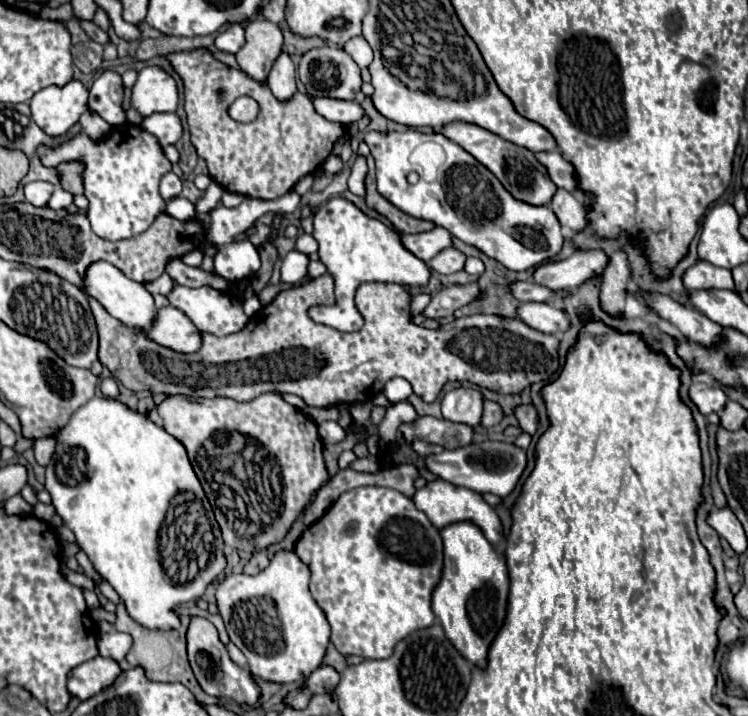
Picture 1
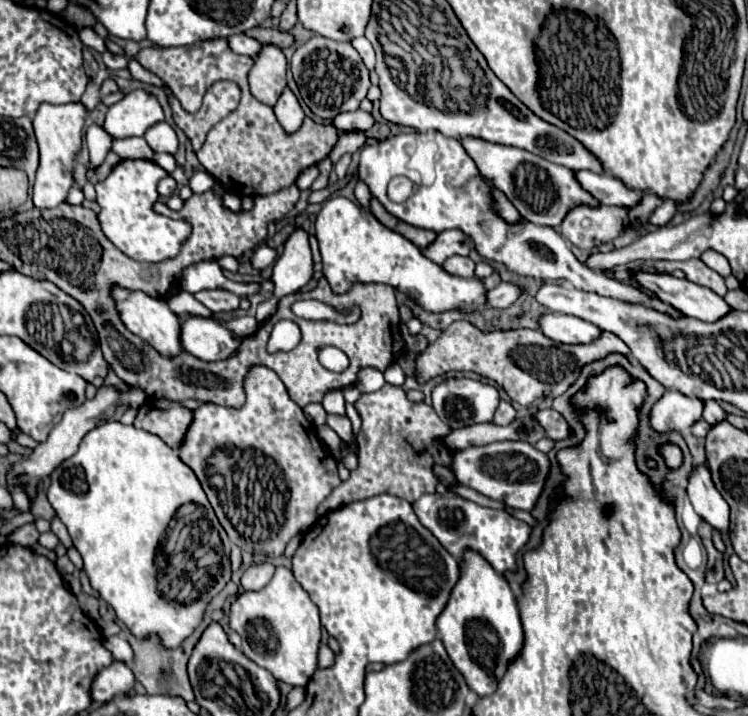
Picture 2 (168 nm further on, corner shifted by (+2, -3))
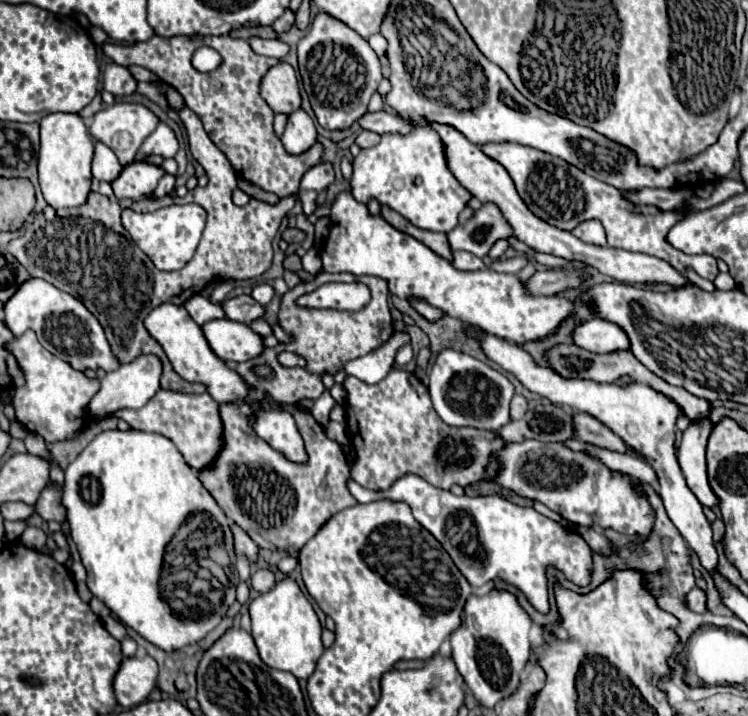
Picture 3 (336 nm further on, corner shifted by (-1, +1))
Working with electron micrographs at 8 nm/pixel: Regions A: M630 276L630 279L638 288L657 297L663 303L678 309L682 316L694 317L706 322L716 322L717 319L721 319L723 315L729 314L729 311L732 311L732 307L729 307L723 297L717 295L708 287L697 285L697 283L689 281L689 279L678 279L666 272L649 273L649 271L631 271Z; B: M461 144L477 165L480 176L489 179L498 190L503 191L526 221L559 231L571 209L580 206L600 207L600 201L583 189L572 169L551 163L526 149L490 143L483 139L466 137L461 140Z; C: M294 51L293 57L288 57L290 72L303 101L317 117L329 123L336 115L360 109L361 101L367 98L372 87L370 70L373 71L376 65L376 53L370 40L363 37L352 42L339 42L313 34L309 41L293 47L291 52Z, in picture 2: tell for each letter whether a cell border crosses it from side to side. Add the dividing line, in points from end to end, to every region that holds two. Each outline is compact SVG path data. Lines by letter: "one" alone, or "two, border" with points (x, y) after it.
A: one
B: one
C: two, border (352, 42), (352, 46), (369, 70)

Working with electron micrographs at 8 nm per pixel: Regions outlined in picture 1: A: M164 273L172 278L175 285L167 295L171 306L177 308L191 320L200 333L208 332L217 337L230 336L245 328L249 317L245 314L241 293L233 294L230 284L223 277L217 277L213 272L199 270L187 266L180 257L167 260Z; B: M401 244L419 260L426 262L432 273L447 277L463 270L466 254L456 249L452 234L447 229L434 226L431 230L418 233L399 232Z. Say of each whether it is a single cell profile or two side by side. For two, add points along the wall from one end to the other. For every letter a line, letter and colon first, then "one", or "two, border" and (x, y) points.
A: two, border (175, 284), (179, 283), (191, 287), (210, 284), (220, 290), (229, 289)
B: two, border (453, 245), (445, 247), (426, 263)

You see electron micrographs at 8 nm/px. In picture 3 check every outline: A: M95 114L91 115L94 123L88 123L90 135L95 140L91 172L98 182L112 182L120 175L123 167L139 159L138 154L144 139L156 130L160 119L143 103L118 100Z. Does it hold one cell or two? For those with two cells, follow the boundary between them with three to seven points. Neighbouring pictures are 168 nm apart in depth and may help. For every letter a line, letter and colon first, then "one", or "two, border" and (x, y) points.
A: two, border (95, 141), (100, 140), (103, 142), (113, 152), (122, 167)

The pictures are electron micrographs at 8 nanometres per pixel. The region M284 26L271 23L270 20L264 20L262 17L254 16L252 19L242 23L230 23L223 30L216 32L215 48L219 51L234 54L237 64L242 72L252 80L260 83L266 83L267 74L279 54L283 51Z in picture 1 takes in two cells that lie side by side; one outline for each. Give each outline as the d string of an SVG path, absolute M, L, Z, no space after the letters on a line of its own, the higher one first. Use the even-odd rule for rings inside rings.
M258 16L244 24L245 44L234 56L241 71L252 80L266 83L272 64L283 51L283 28Z
M230 23L223 30L216 32L216 36L215 48L235 55L245 44L244 24Z

